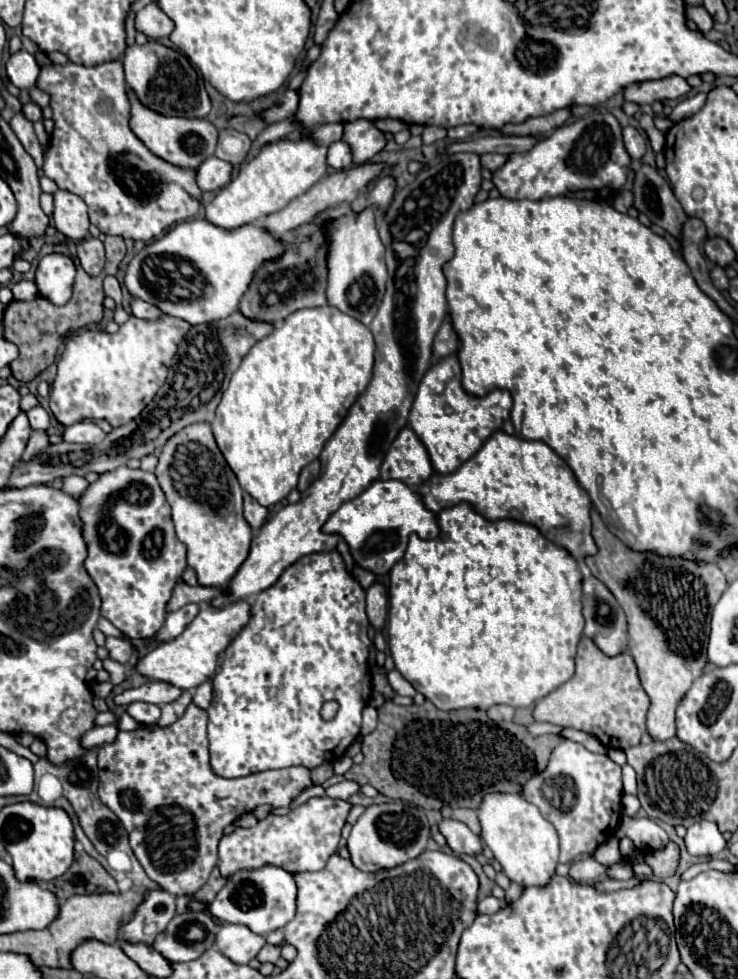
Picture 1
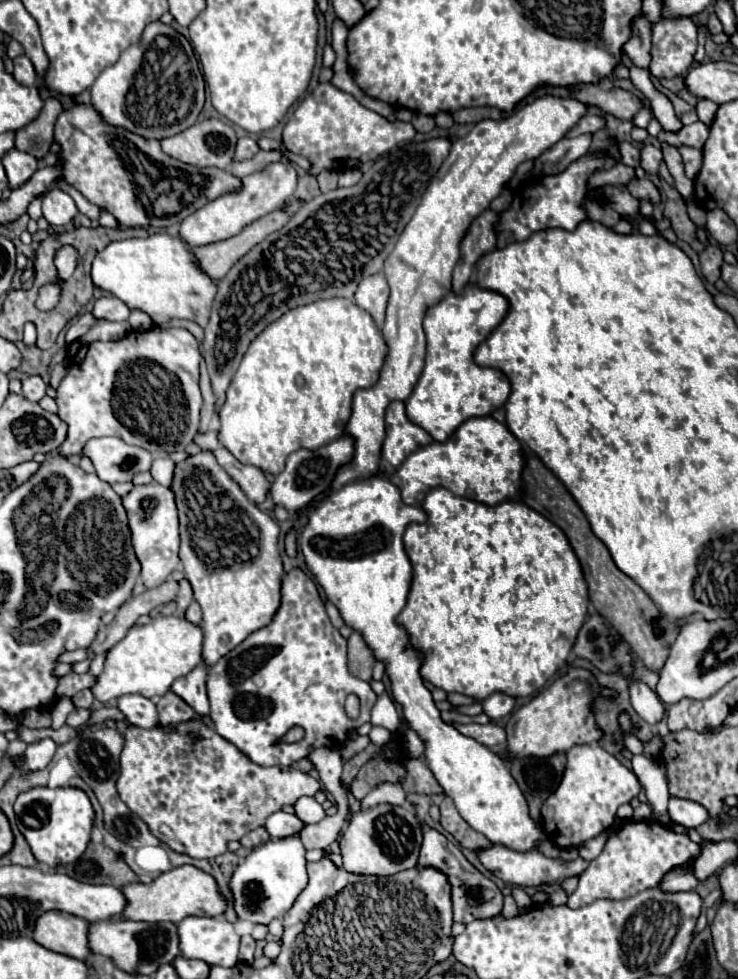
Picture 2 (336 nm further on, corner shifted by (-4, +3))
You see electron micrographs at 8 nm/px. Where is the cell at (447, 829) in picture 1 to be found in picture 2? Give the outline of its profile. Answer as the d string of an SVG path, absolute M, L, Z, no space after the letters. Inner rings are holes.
M495 845L491 849L485 849L485 851L479 851L477 853L481 863L495 875L499 877L501 881L505 883L511 883L511 885L517 885L517 887L539 887L539 885L561 885L565 879L569 877L575 877L575 875L581 875L581 871L585 871L587 867L587 861L583 861L581 857L575 859L575 861L563 861L563 859L549 859L545 855L541 855L539 851L513 851L505 845Z

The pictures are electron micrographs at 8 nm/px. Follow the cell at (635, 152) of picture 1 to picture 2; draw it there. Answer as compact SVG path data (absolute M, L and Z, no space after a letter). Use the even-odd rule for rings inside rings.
M645 145L645 147L641 149L641 167L643 167L647 173L657 175L661 161L663 161L661 149L657 149L657 147L653 147L653 145Z

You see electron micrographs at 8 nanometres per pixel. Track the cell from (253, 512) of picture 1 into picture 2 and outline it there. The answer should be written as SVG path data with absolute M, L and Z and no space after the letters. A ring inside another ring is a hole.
M225 447L215 449L213 451L217 463L227 471L227 475L231 479L235 479L235 483L243 489L243 493L253 501L253 503L261 503L267 493L269 493L269 481L265 479L263 471L253 467L253 465L243 465L239 463Z

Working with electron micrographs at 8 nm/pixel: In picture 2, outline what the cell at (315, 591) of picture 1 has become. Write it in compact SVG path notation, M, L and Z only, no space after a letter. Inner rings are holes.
M293 569L283 577L283 589L281 589L281 607L275 613L273 621L249 635L241 645L237 645L233 651L229 651L225 657L221 657L215 665L209 667L207 673L207 695L211 703L211 721L215 725L215 731L231 741L239 751L243 751L251 761L257 765L269 767L269 765L291 765L303 757L307 757L317 747L335 747L339 749L347 735L357 729L359 725L369 721L369 713L373 703L377 701L377 695L373 693L371 685L353 679L353 675L347 671L347 641L341 637L341 633L331 625L325 603L319 595L317 585L309 575L305 575L299 569ZM349 693L355 693L361 701L361 715L353 721L345 715L345 697ZM293 725L299 725L305 729L305 737L297 743L275 743L279 737L283 737Z

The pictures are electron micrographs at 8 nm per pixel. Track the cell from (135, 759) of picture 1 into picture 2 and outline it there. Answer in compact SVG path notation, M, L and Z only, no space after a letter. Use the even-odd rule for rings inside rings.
M201 719L179 723L175 733L165 733L161 727L141 729L129 725L125 731L125 747L121 753L121 775L117 791L127 807L141 815L153 835L167 843L173 851L187 853L195 859L211 859L227 851L231 839L241 839L249 831L261 827L265 819L283 805L295 805L299 797L313 797L321 783L293 767L261 767L243 755L233 743L217 735Z

